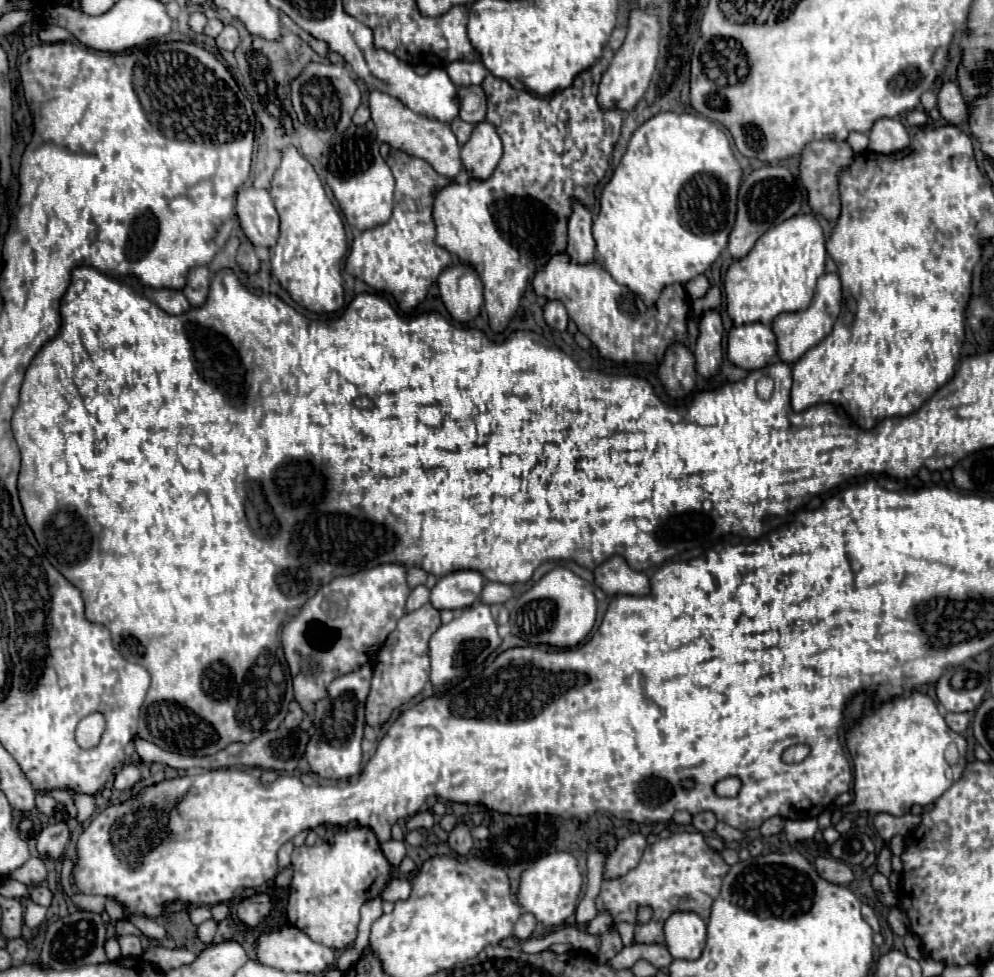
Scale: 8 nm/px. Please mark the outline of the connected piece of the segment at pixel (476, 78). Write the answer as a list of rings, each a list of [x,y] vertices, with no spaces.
[[[450,62],[446,74],[456,86],[478,86],[486,78],[488,70],[482,62]]]

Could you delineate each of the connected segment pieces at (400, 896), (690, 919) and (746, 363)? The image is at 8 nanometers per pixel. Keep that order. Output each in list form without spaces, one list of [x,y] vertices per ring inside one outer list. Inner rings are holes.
[[[392,878],[388,880],[388,884],[384,886],[380,898],[382,900],[390,900],[390,902],[396,902],[396,900],[406,900],[410,896],[410,882],[406,878]]]
[[[674,912],[664,924],[666,946],[680,960],[698,960],[706,944],[706,924],[694,912]]]
[[[754,322],[728,332],[728,358],[744,370],[764,368],[776,356],[778,344],[770,326]]]

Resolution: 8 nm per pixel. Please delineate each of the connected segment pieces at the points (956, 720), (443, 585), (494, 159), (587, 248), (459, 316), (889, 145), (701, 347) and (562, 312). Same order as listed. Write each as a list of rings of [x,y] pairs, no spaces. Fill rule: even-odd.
[[[948,712],[948,714],[946,714],[946,722],[948,722],[948,726],[950,726],[954,732],[964,732],[964,730],[968,728],[970,716],[968,716],[968,714],[952,714],[952,712]]]
[[[458,570],[446,574],[430,590],[430,604],[436,610],[462,610],[478,600],[482,584],[482,574],[474,570]]]
[[[482,122],[472,132],[472,138],[462,146],[462,166],[472,180],[488,180],[502,156],[502,140],[496,128]]]
[[[574,204],[568,222],[566,254],[574,264],[590,264],[596,258],[596,242],[592,238],[592,214],[582,204]]]
[[[456,262],[446,268],[446,272],[438,278],[438,288],[448,314],[456,322],[464,324],[480,314],[480,306],[484,302],[482,282],[470,266]]]
[[[894,118],[876,120],[868,138],[870,138],[868,150],[878,152],[878,154],[898,152],[898,150],[906,148],[906,144],[910,142],[904,124],[900,120],[894,120]]]
[[[716,310],[704,312],[700,318],[700,336],[694,346],[696,370],[704,378],[718,374],[722,364],[722,320]]]
[[[550,300],[544,306],[544,320],[550,328],[564,332],[568,326],[568,312],[560,300]]]

